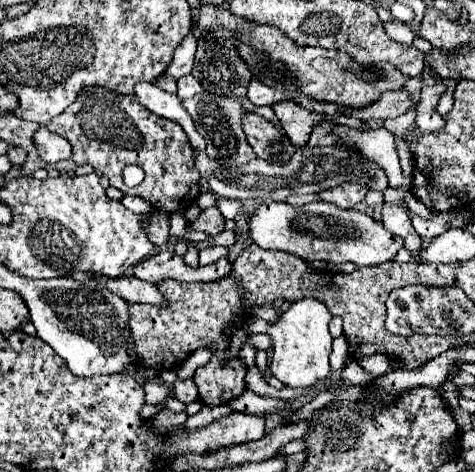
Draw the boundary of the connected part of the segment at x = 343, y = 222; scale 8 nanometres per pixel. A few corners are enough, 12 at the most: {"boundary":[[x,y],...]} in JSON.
{"boundary":[[267,201],[263,249],[305,261],[393,261],[403,239],[357,209]]}

